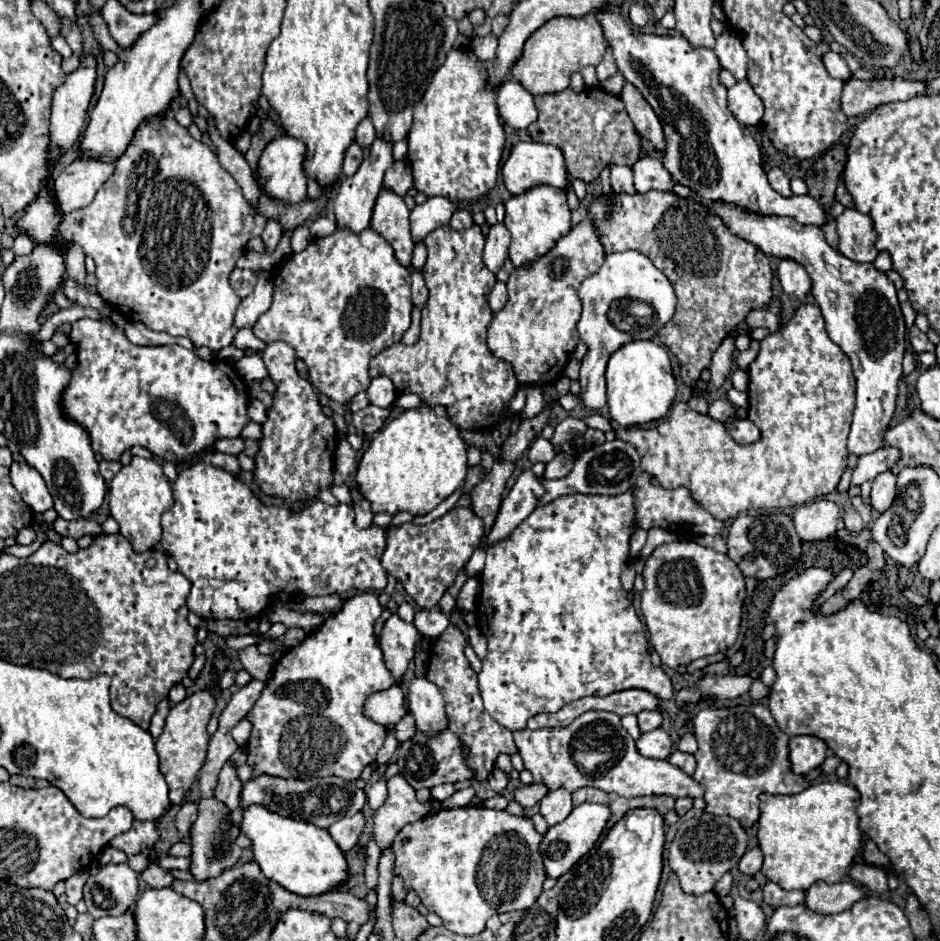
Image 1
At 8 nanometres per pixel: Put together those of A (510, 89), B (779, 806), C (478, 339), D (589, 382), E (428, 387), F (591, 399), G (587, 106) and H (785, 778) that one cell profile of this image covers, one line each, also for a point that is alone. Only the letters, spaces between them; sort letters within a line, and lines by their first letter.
A
B
C E
D F
G
H

